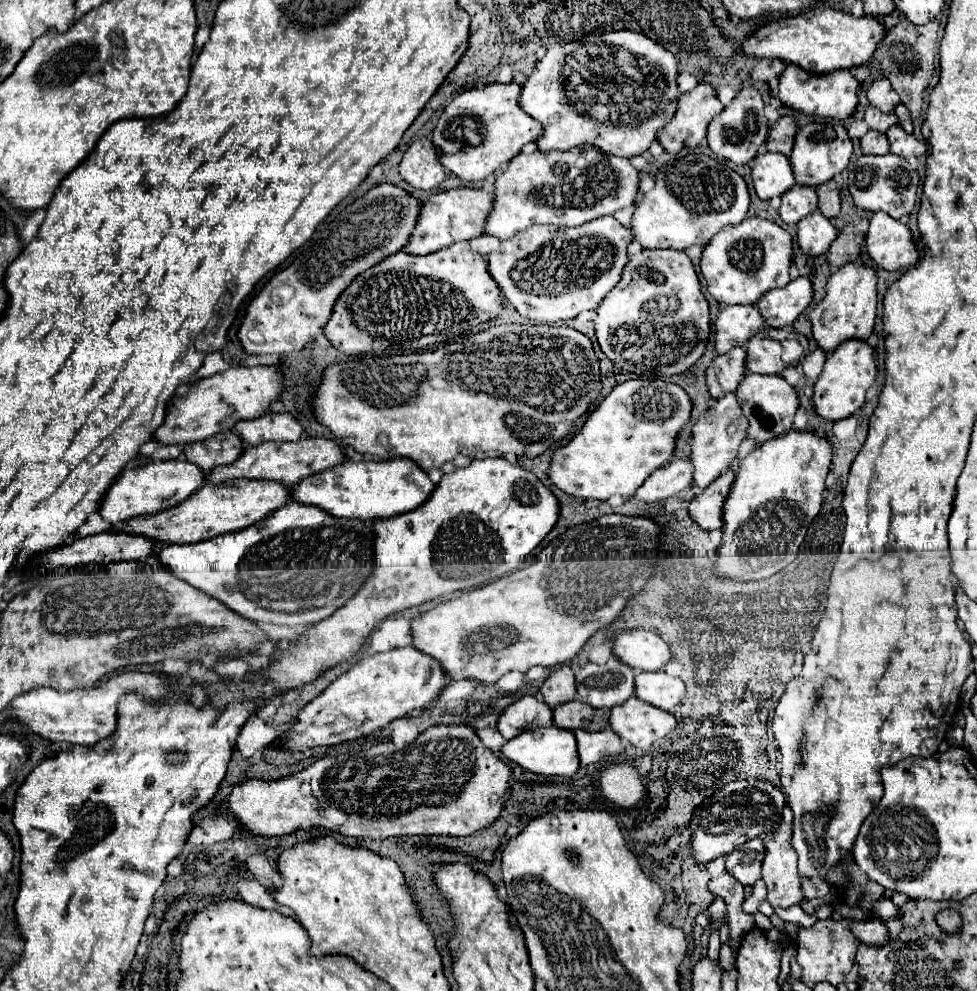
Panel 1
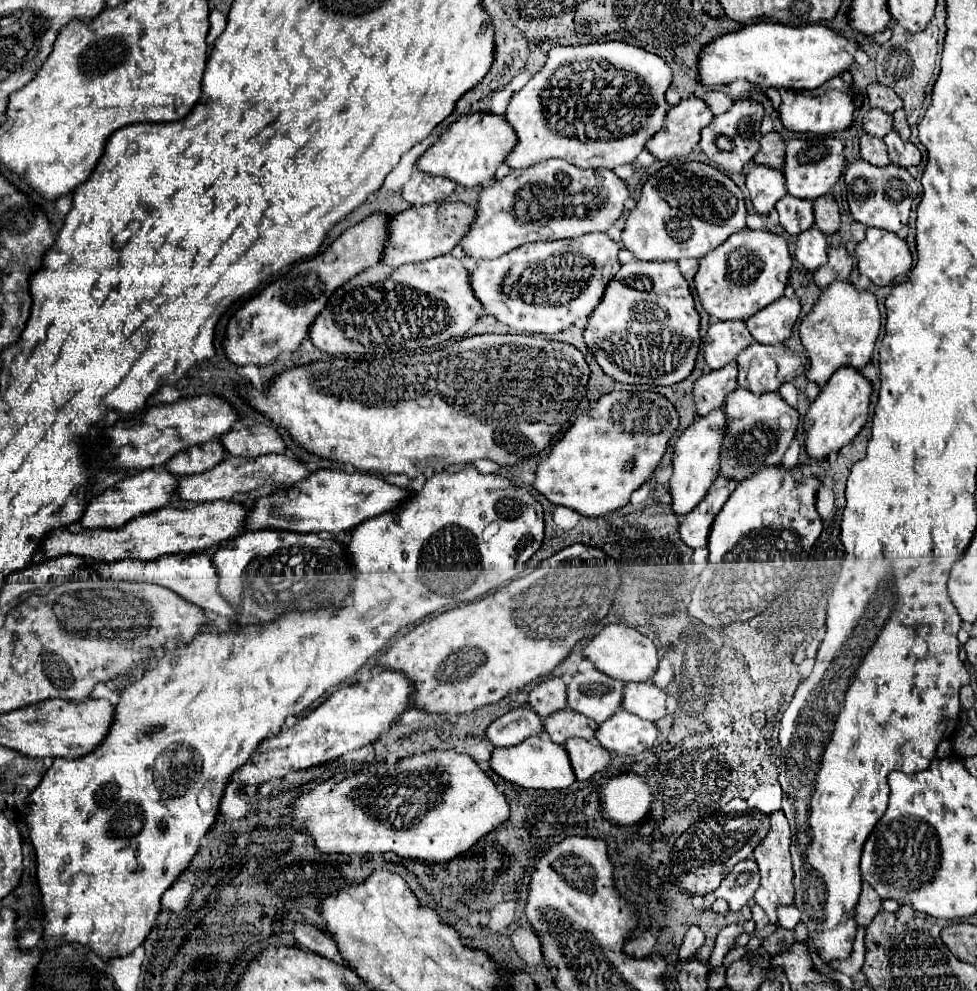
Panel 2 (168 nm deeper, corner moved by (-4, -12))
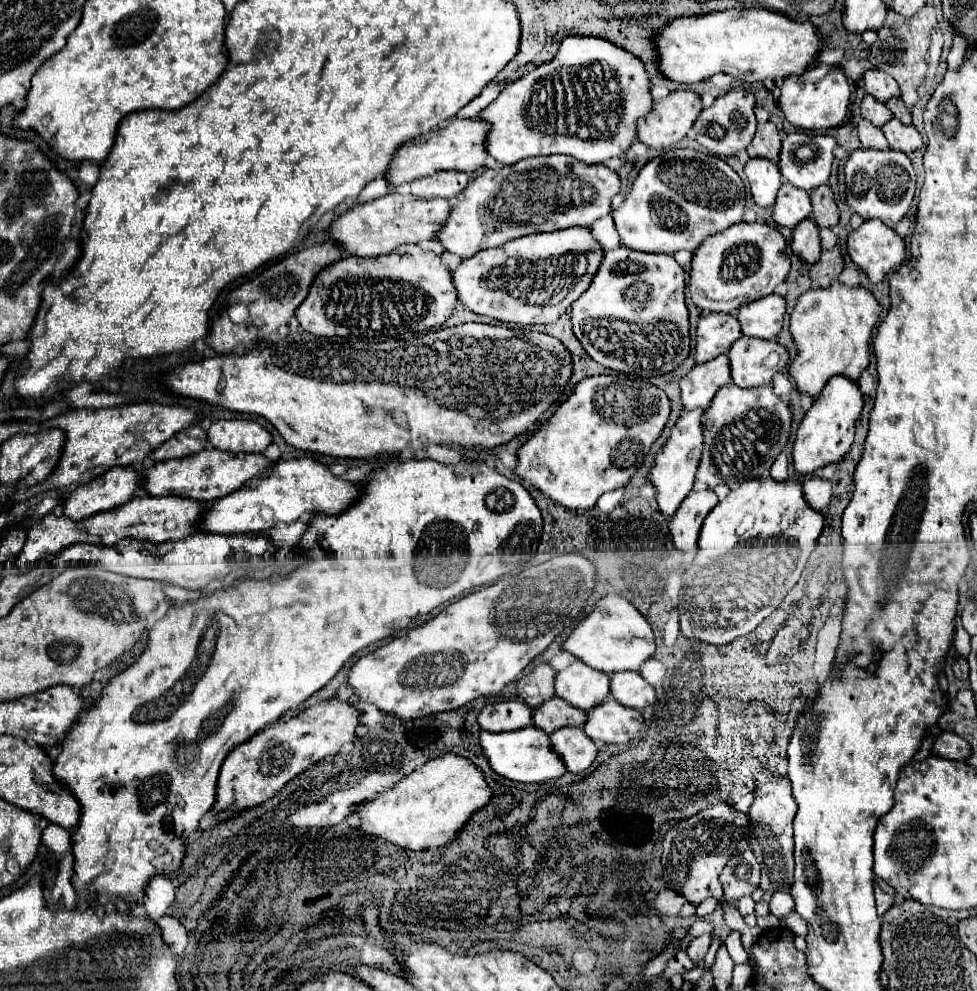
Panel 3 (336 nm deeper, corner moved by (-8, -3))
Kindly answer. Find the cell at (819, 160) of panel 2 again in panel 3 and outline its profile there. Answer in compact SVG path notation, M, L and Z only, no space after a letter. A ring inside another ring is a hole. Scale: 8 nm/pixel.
M788 133L778 161L782 179L804 191L826 185L834 159L834 147L836 139L828 135Z

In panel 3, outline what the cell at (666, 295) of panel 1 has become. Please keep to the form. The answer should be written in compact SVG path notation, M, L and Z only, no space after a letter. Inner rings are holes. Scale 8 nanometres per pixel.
M628 247L606 249L604 259L598 267L598 275L590 287L572 303L572 331L582 343L588 357L602 367L632 373L634 377L654 377L676 369L690 351L688 333L688 309L684 303L684 271L672 255L640 253Z

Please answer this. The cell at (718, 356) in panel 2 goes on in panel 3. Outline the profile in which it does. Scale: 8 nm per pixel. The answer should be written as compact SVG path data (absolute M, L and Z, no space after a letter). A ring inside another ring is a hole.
M706 313L696 325L696 363L728 353L730 343L742 337L738 319L728 313Z

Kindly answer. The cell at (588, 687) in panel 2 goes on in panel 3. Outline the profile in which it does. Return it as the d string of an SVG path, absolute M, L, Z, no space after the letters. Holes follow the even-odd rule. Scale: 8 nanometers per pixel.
M574 661L566 669L556 673L556 695L574 707L588 711L604 701L610 693L610 679L606 673L590 669L588 665Z

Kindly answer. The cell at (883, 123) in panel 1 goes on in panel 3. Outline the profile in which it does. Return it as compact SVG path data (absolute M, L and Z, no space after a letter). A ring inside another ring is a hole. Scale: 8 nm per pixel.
M864 95L862 103L860 103L860 111L862 111L862 117L868 119L870 123L874 123L876 127L882 127L886 121L892 119L888 107L886 107L884 103L876 101L876 99L870 97L870 95Z

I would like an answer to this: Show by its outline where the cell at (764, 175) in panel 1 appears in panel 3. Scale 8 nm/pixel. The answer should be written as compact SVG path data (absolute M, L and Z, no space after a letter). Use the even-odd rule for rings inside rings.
M750 159L746 163L746 177L754 203L760 207L772 207L776 193L782 185L782 177L776 163L766 159Z

